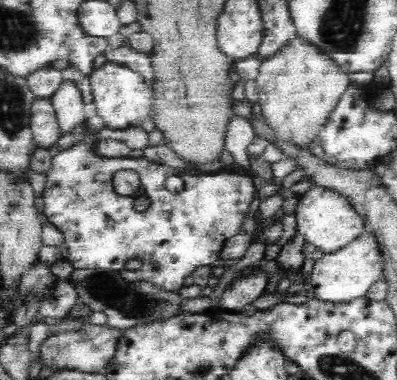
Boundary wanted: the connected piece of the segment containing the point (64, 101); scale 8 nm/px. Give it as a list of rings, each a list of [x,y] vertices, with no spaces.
[[[70,81],[62,84],[50,97],[54,108],[58,135],[66,135],[75,130],[85,115],[85,107],[79,89]]]

